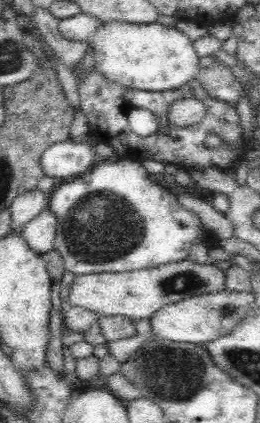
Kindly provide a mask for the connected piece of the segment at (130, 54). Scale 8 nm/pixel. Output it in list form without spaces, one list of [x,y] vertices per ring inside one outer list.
[[[155,21],[149,25],[135,25],[130,22],[102,22],[88,44],[93,49],[95,71],[105,80],[135,88],[163,92],[173,90],[198,78],[201,70],[199,56],[193,42],[176,27],[169,27]]]

